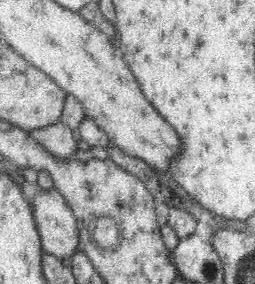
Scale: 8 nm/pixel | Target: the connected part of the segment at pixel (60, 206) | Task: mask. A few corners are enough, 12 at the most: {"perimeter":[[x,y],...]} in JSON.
{"perimeter":[[53,187],[30,205],[42,250],[67,263],[80,250],[76,216]]}

